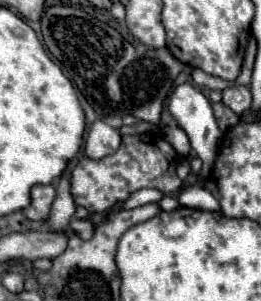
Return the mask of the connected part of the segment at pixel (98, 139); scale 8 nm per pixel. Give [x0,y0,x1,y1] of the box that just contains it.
[85,120,121,160]

